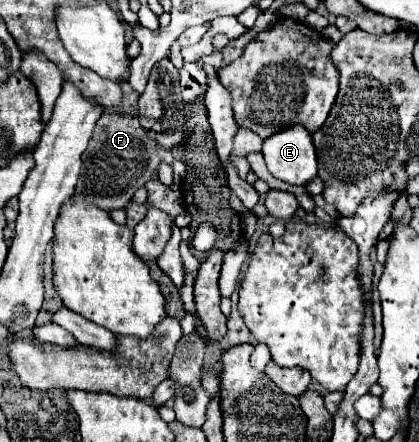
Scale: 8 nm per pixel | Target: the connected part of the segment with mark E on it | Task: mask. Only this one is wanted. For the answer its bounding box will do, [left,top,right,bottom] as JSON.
[262,126,318,186]

